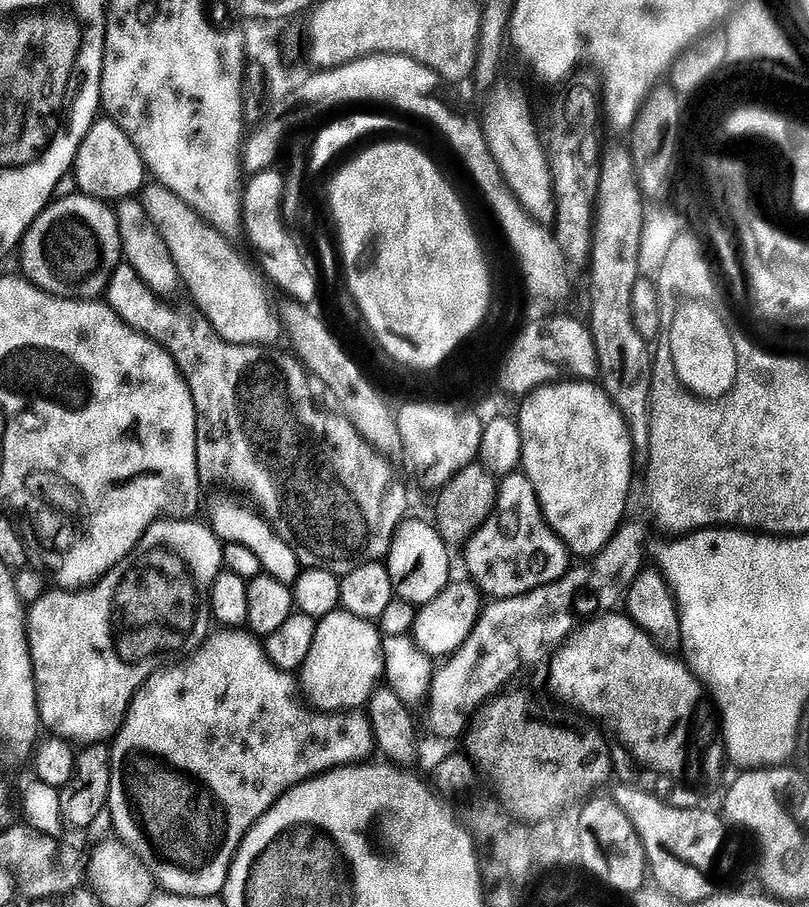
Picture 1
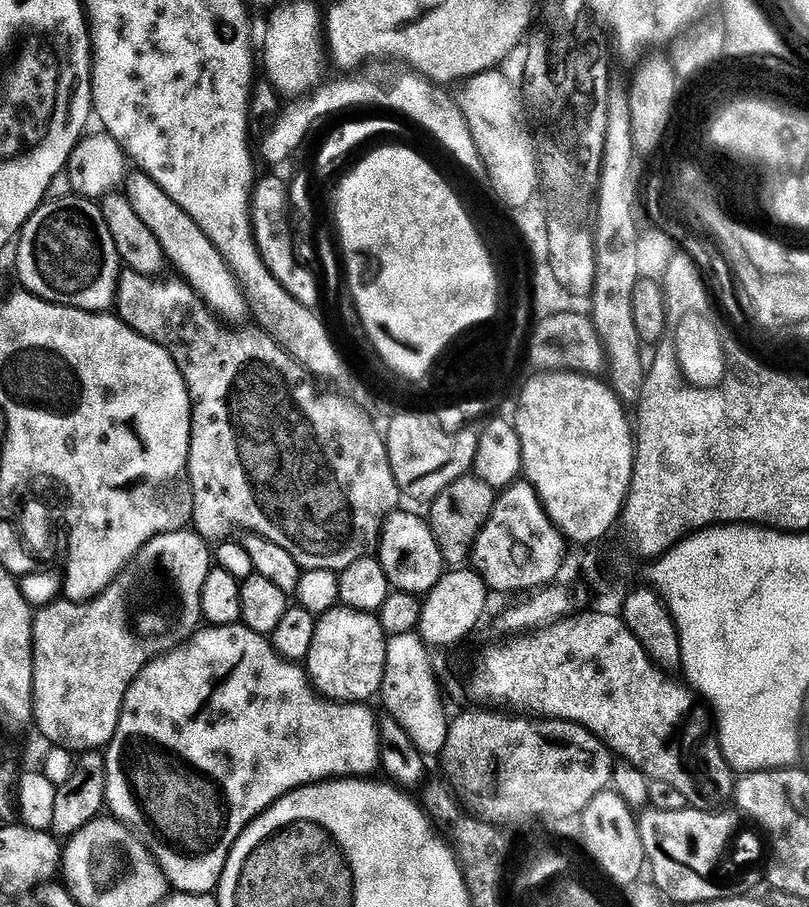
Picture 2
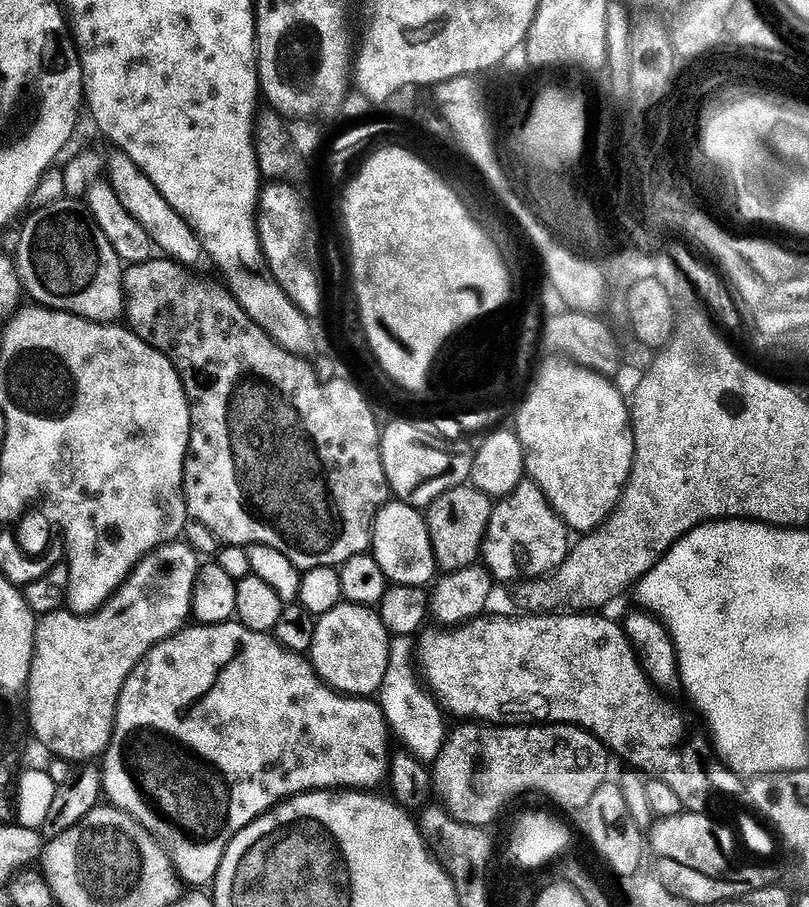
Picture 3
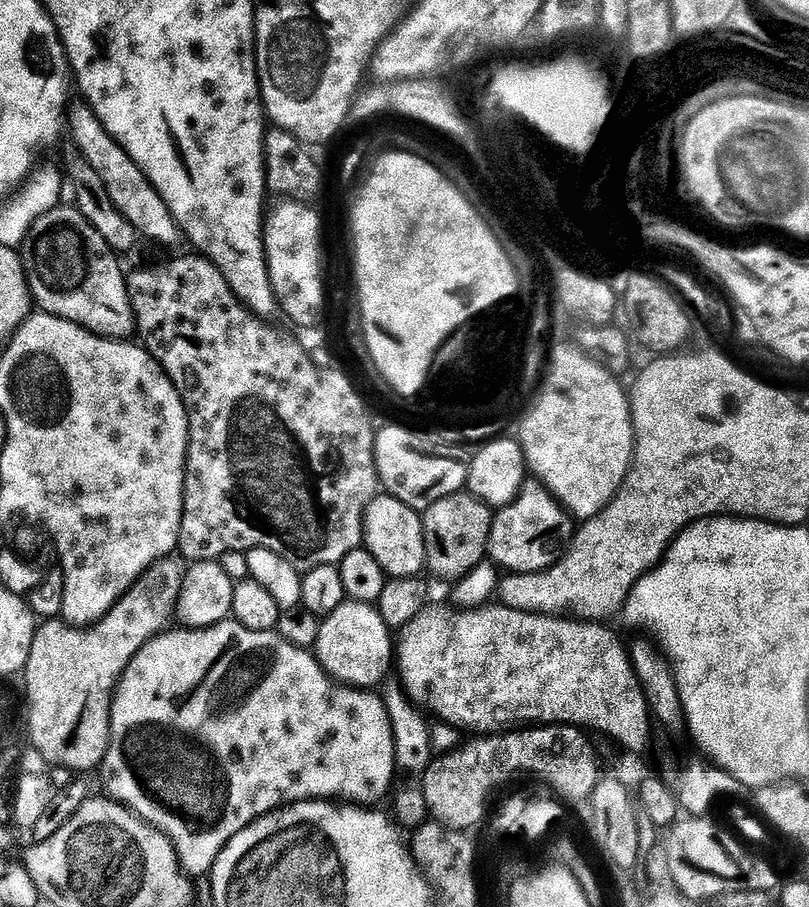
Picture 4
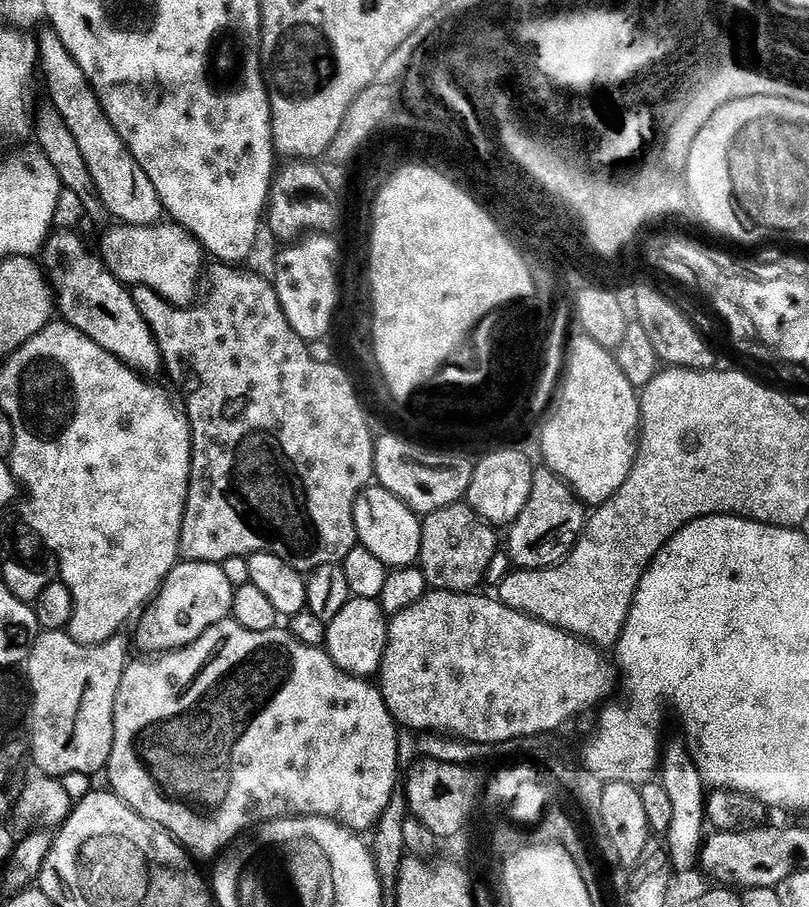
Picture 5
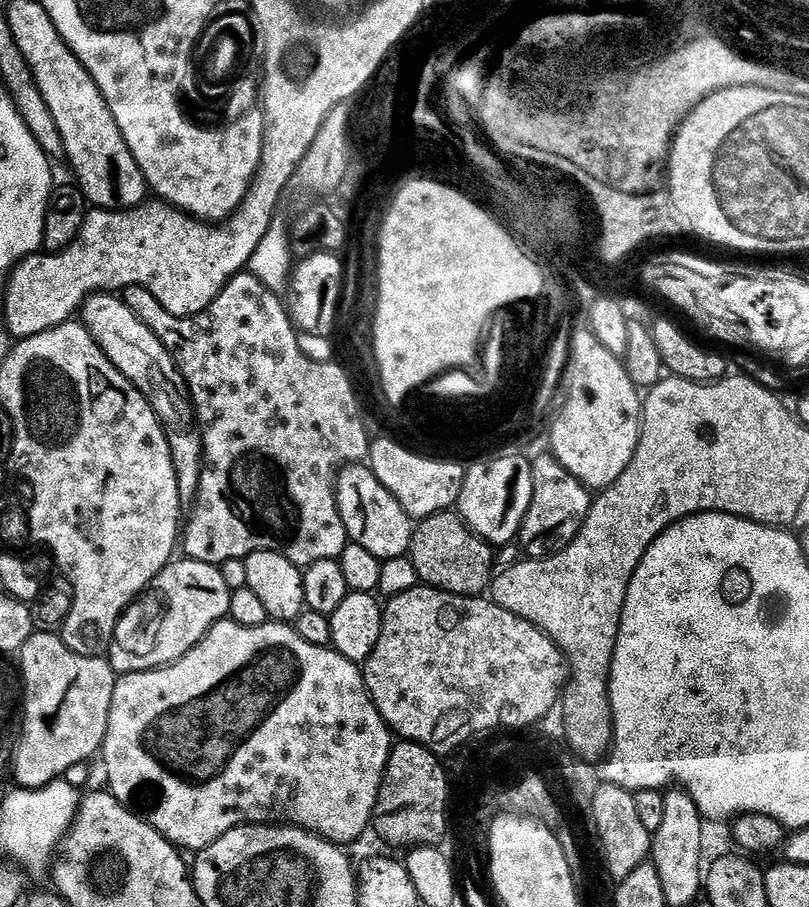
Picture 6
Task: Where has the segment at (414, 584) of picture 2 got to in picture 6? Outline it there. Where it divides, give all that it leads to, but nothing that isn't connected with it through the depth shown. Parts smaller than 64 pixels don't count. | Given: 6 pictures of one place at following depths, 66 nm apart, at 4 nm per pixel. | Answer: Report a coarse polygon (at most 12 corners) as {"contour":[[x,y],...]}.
{"contour":[[371,467],[339,469],[351,543],[381,562],[408,556],[414,521]]}

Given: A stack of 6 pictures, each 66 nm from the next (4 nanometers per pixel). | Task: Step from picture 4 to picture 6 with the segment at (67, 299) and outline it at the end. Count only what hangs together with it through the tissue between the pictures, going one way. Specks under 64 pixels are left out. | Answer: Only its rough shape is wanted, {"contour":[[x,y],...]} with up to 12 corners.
{"contour":[[116,294],[78,313],[91,343],[147,396],[168,433],[181,501],[199,495],[204,445],[166,346]]}

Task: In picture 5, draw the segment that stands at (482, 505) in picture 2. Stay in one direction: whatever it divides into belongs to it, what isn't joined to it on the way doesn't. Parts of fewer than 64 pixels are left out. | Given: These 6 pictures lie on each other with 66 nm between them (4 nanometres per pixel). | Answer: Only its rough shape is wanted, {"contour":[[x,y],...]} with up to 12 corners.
{"contour":[[466,502],[423,517],[429,589],[476,592],[497,529]]}

